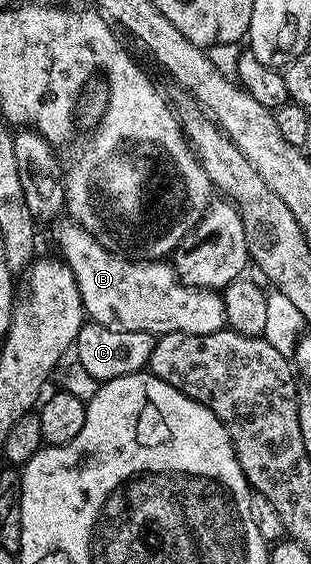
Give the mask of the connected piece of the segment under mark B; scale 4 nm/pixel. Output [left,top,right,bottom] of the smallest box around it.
[54,217,228,337]

